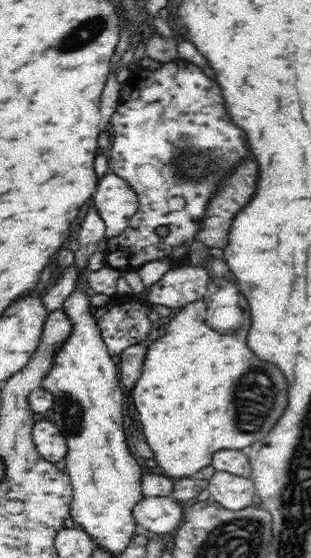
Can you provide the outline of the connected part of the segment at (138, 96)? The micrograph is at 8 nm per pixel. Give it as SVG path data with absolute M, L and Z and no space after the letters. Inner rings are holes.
M180 58L162 63L155 69L131 69L128 79L122 84L109 131L109 169L133 188L138 197L138 209L129 218L127 229L108 239L104 259L108 267L131 273L147 261L171 258L173 247L195 241L209 197L213 197L219 181L249 155L249 149L245 133L229 121L217 83L213 83L195 64Z

